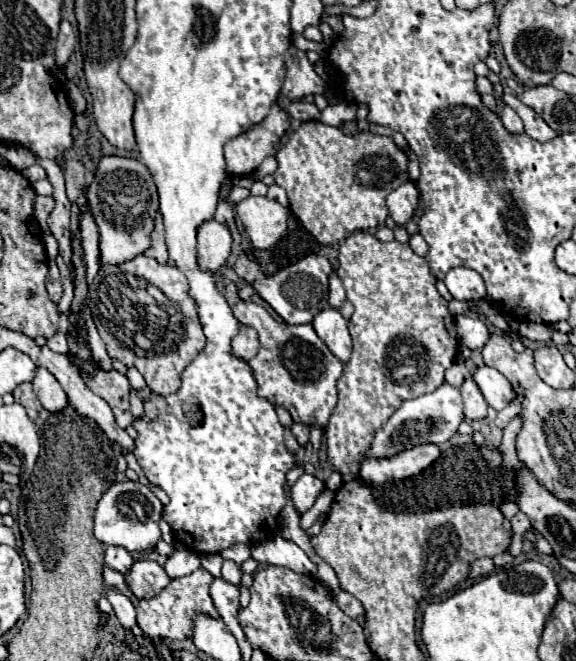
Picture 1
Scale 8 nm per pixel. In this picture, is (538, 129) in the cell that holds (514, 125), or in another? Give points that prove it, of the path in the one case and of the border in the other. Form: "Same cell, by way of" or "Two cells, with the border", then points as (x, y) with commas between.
Two cells, with the border (505, 105), (509, 105), (520, 116), (520, 119), (523, 121), (524, 124), (524, 134)

